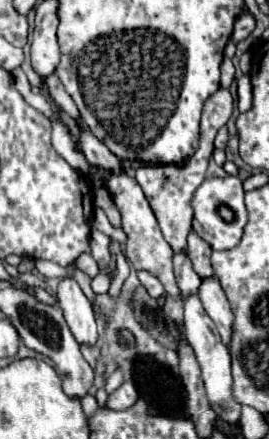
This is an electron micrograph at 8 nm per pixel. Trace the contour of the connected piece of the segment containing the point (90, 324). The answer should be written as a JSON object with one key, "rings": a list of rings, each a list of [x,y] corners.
{"rings":[[[63,278],[57,286],[59,306],[65,314],[71,334],[79,344],[95,344],[97,342],[97,324],[93,316],[91,302],[79,288],[79,284],[71,278]]]}

